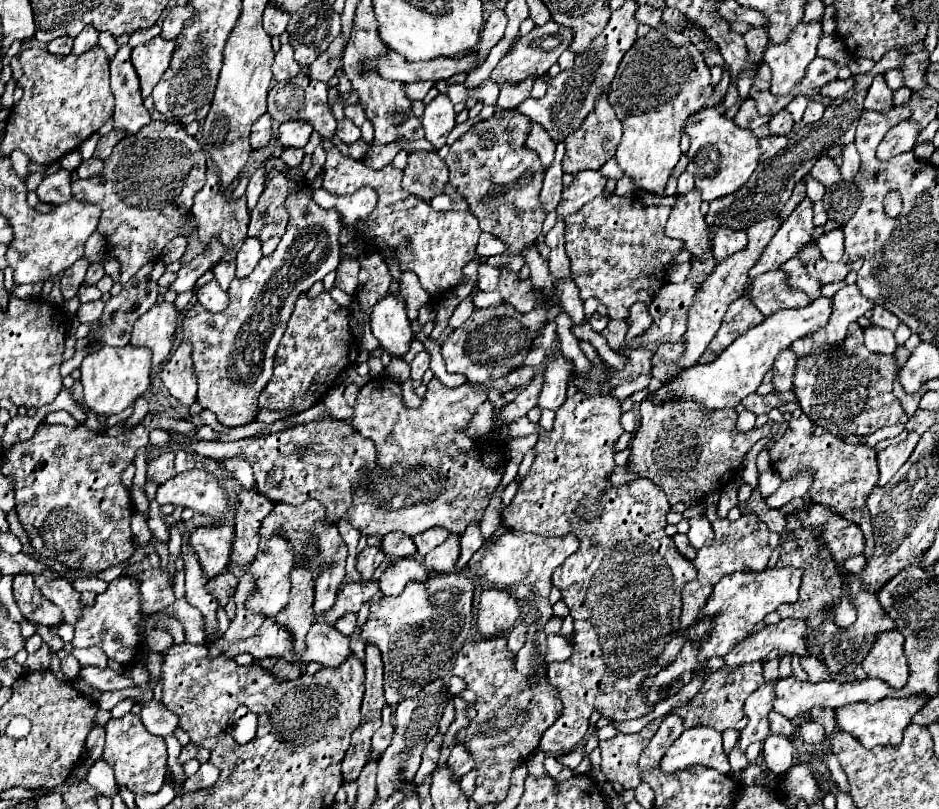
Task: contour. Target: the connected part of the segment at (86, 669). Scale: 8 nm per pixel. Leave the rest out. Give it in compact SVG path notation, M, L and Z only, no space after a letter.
M81 665L77 679L85 681L89 687L93 687L97 691L115 691L115 689L125 689L125 687L135 685L131 679L127 679L121 673L115 673L109 667L99 669L99 667L91 667L91 665Z

